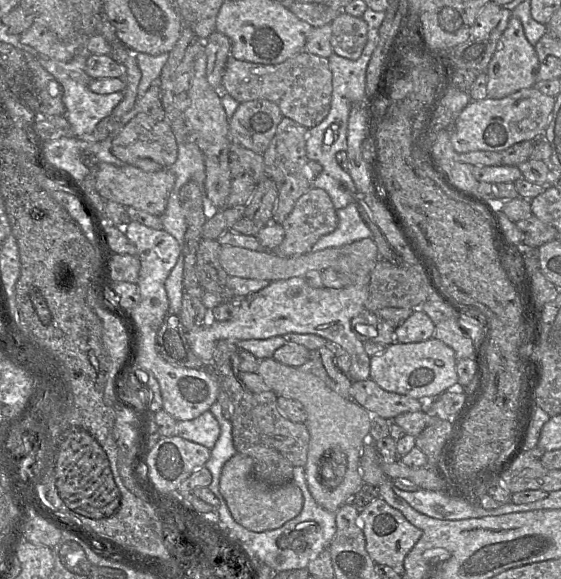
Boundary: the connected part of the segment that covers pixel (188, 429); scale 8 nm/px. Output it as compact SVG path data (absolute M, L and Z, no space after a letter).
M208 410L192 420L177 421L175 435L212 449L220 436L220 426Z

